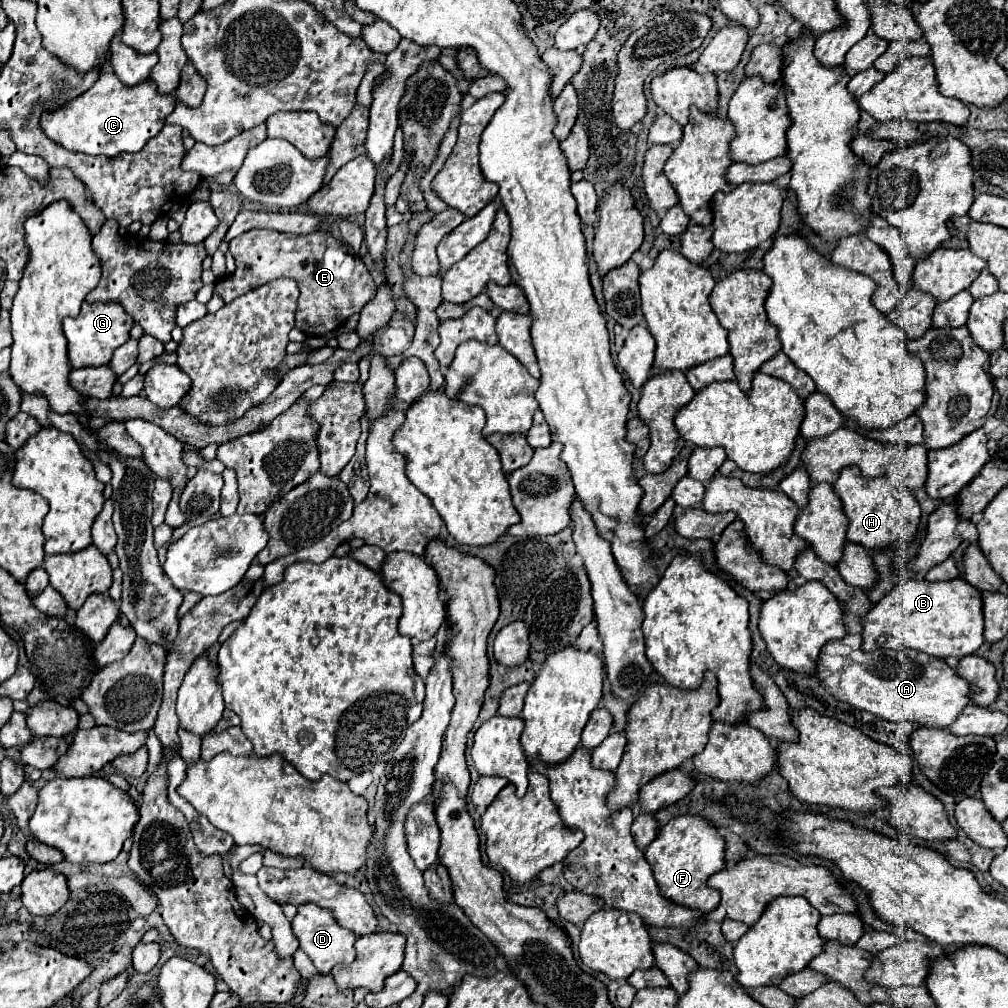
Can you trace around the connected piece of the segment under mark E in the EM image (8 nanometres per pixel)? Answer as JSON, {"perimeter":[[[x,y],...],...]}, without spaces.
{"perimeter":[[[250,229],[230,241],[230,253],[236,259],[236,271],[216,281],[214,293],[220,295],[224,303],[230,303],[268,281],[292,277],[300,289],[296,327],[308,337],[318,337],[342,327],[350,315],[360,313],[376,291],[368,269],[358,265],[358,259],[340,241],[320,229],[302,237],[268,229]]]}

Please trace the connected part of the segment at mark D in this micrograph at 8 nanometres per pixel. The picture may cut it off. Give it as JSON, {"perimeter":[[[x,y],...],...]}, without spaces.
{"perimeter":[[[310,903],[298,905],[298,913],[292,919],[292,933],[300,941],[300,949],[314,961],[316,969],[322,975],[328,975],[332,971],[332,967],[336,967],[336,965],[350,965],[356,959],[356,951],[354,951],[356,935],[352,931],[340,927],[334,921],[334,915],[330,913],[330,909],[322,909],[318,905],[310,905]]]}

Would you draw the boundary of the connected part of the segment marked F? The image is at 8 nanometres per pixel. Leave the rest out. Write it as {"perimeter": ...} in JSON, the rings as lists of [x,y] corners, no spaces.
{"perimeter":[[[682,815],[664,825],[658,837],[646,849],[646,861],[652,865],[660,893],[676,905],[710,913],[720,903],[720,893],[706,885],[706,879],[724,867],[724,839],[702,817]]]}

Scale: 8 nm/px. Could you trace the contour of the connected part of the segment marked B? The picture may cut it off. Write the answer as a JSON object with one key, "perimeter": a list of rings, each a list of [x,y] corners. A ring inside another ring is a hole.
{"perimeter":[[[952,559],[934,565],[926,579],[906,579],[886,593],[862,619],[862,651],[882,649],[916,649],[932,657],[966,657],[984,643],[982,601],[976,587],[958,577]],[[950,579],[950,581],[946,581]],[[938,581],[938,583],[930,583]]]}

